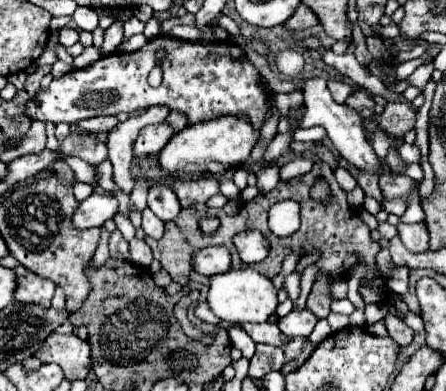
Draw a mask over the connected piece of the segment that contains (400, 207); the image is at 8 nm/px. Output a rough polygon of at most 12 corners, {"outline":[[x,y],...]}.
{"outline":[[402,199],[384,201],[382,209],[388,214],[402,215],[406,203]]}

